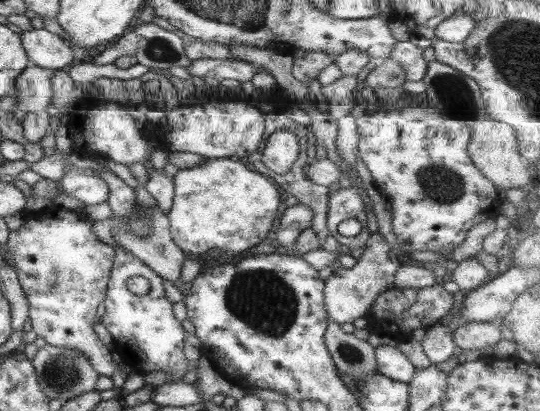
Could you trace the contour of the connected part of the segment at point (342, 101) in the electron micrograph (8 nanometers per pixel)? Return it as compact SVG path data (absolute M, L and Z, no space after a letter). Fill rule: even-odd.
M343 76L330 84L321 86L320 98L328 105L330 118L338 120L349 114L356 104L356 100L350 93L356 87L356 82L358 82L356 76Z

